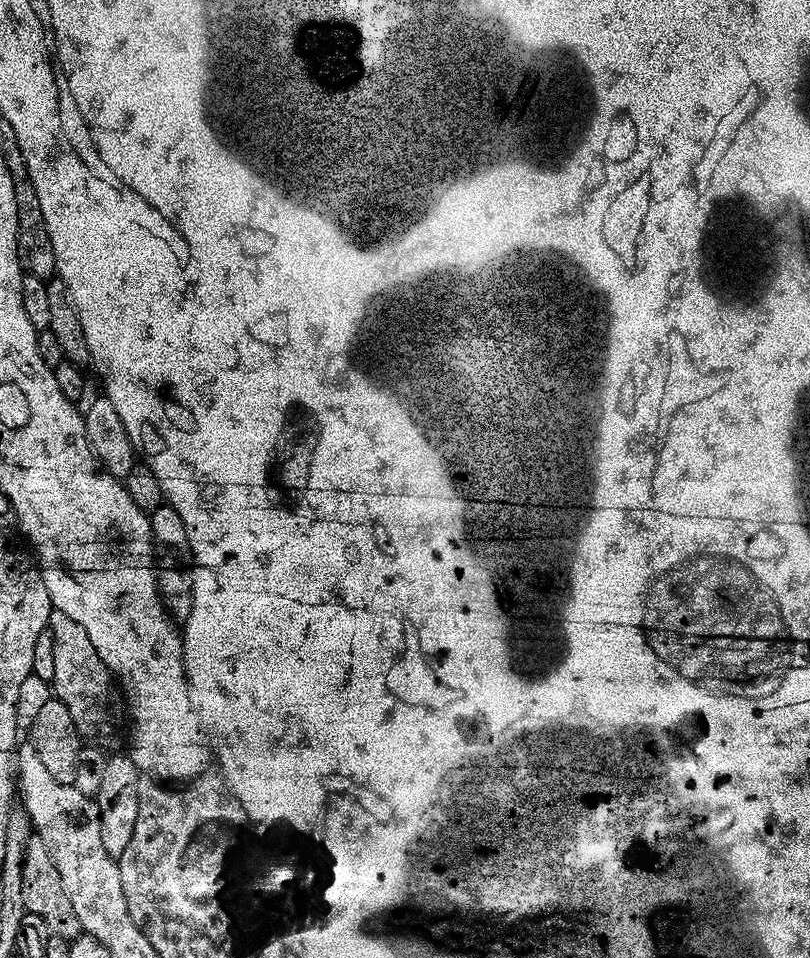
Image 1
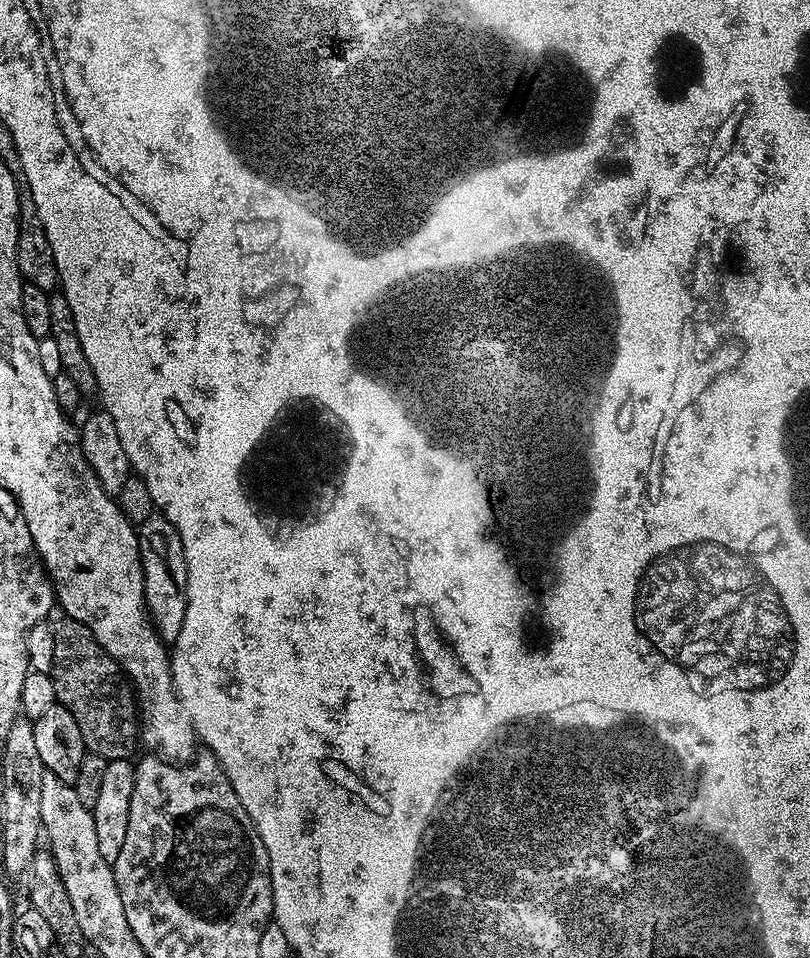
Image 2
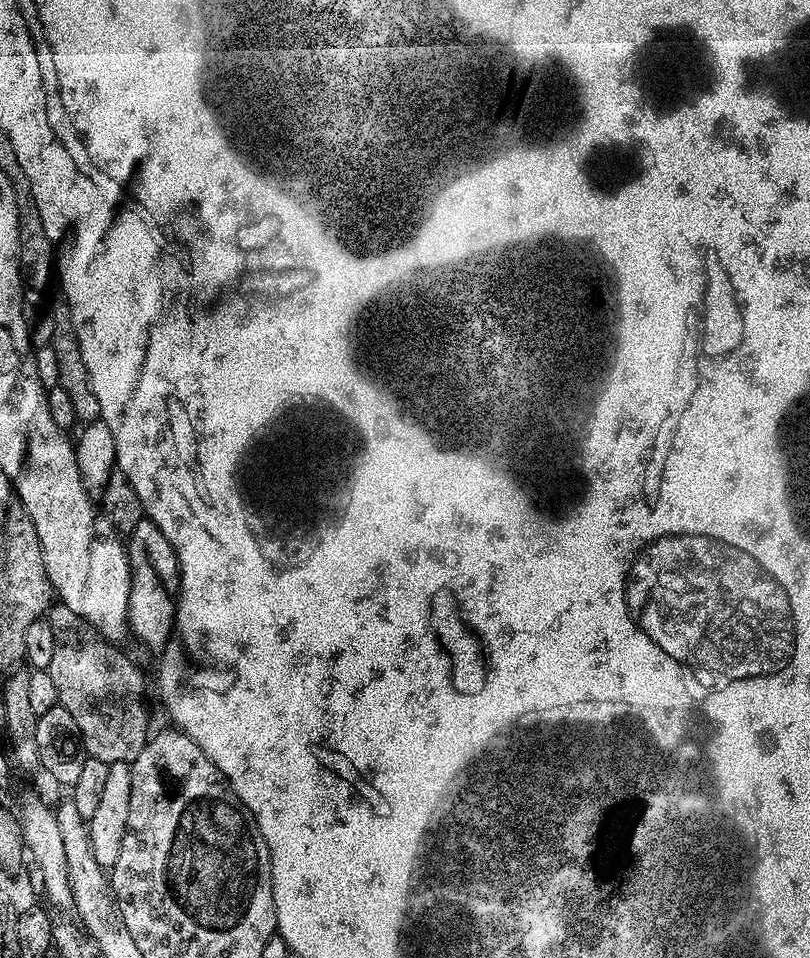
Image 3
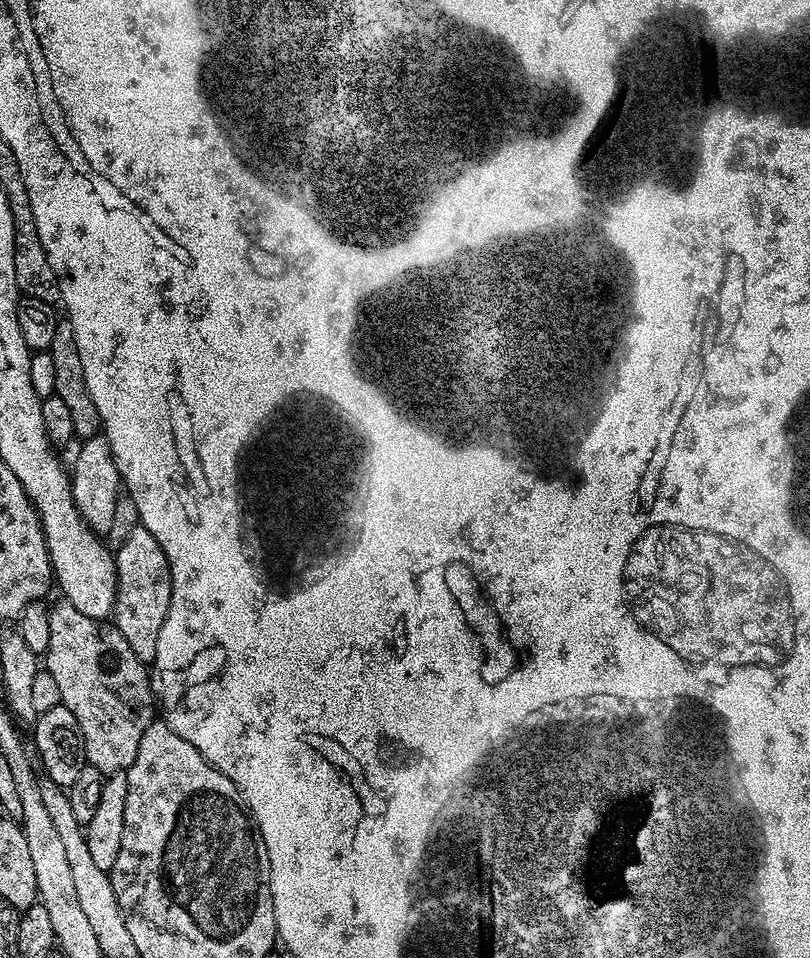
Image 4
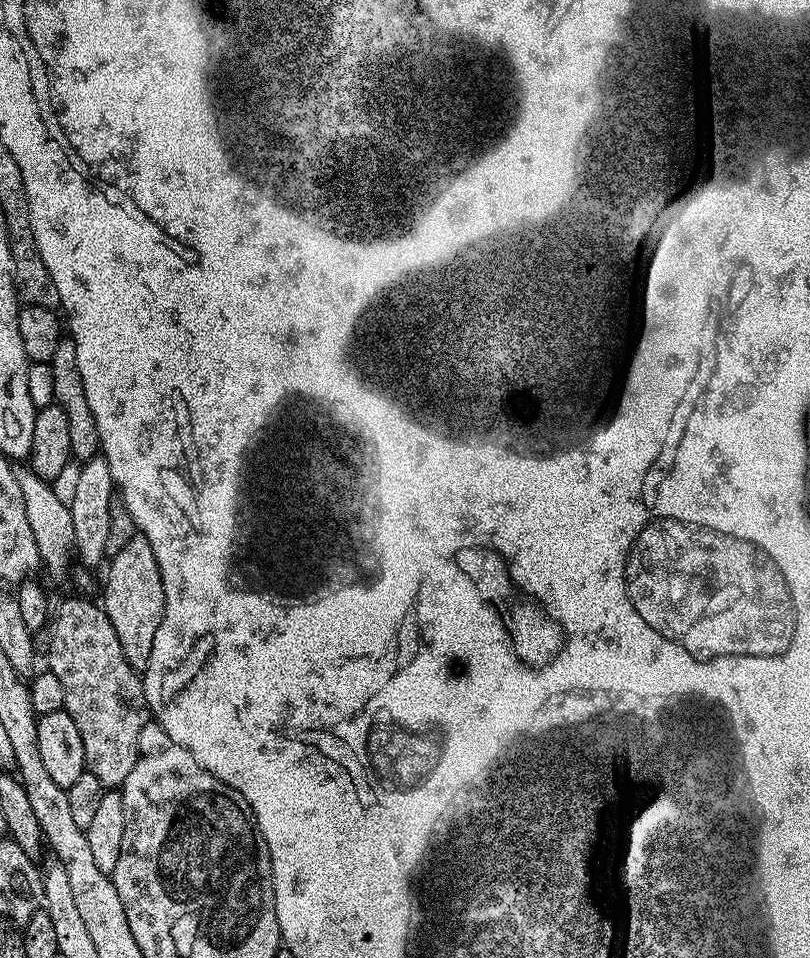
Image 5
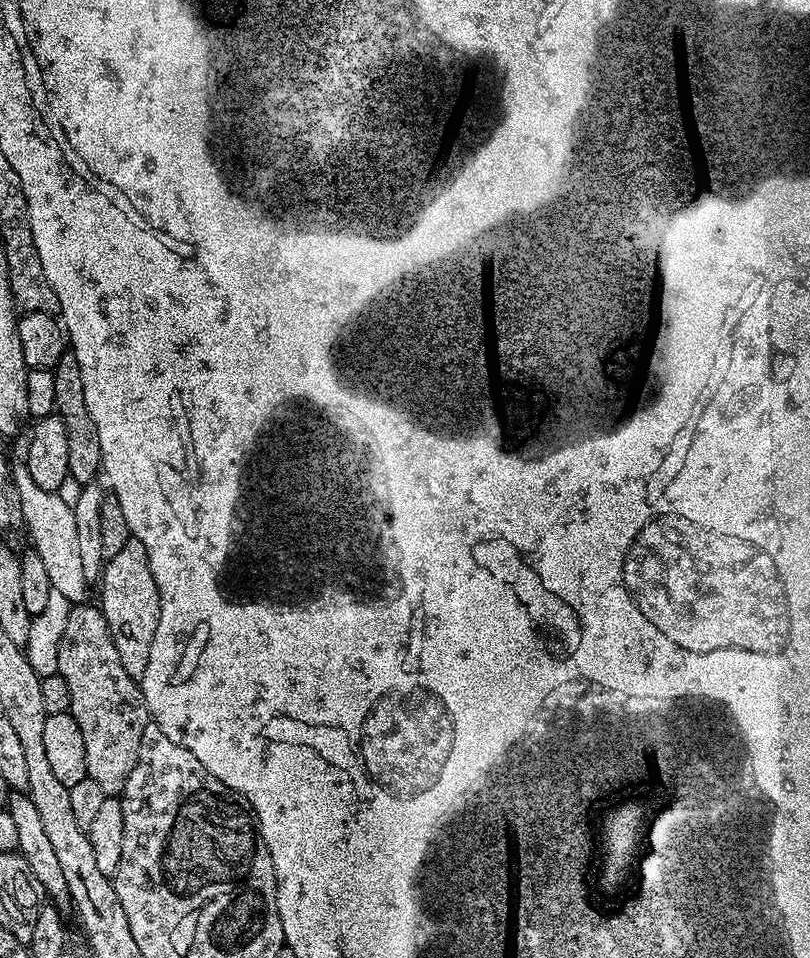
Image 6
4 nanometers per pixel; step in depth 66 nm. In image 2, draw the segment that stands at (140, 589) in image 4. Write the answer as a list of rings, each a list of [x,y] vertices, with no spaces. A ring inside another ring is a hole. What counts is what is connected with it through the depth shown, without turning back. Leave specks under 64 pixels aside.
[[[154,514],[138,525],[140,537],[140,561],[142,562],[142,578],[144,579],[144,605],[148,607],[148,615],[156,632],[165,644],[175,644],[182,630],[182,618],[186,618],[186,554],[182,550],[182,538],[178,538],[178,530],[163,514]]]

